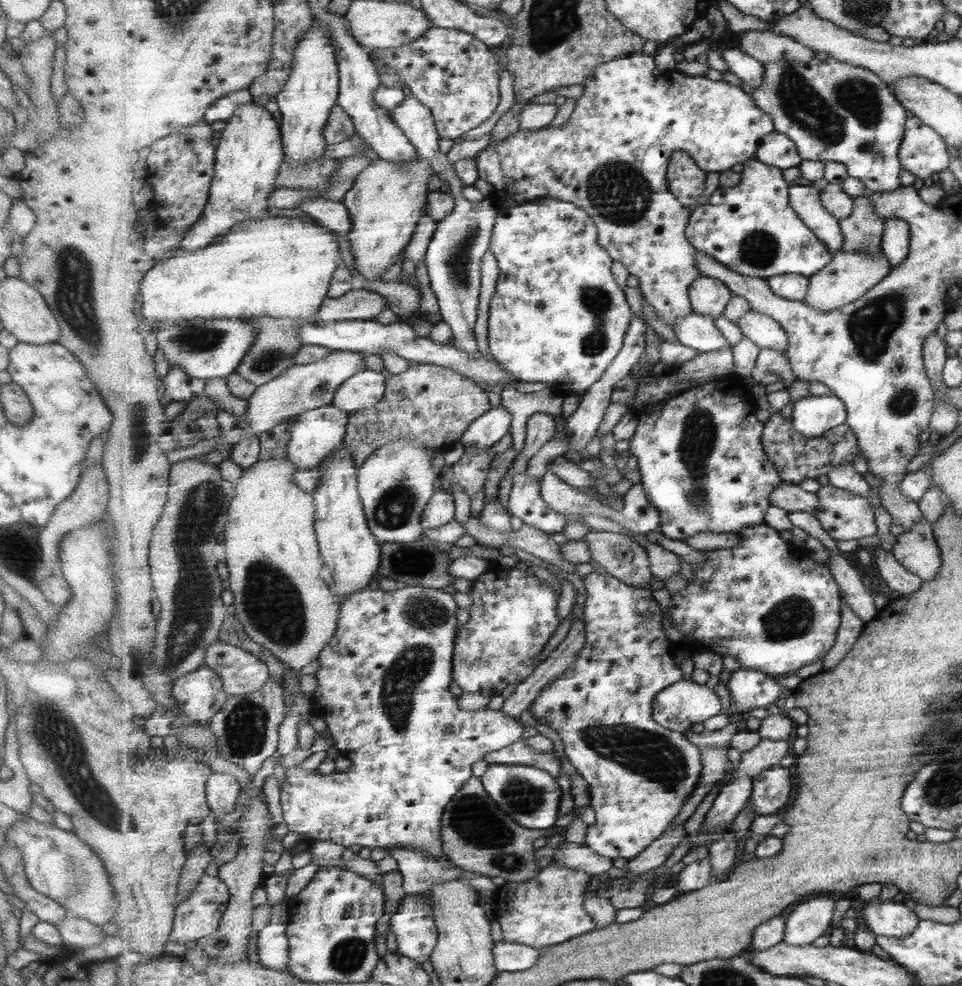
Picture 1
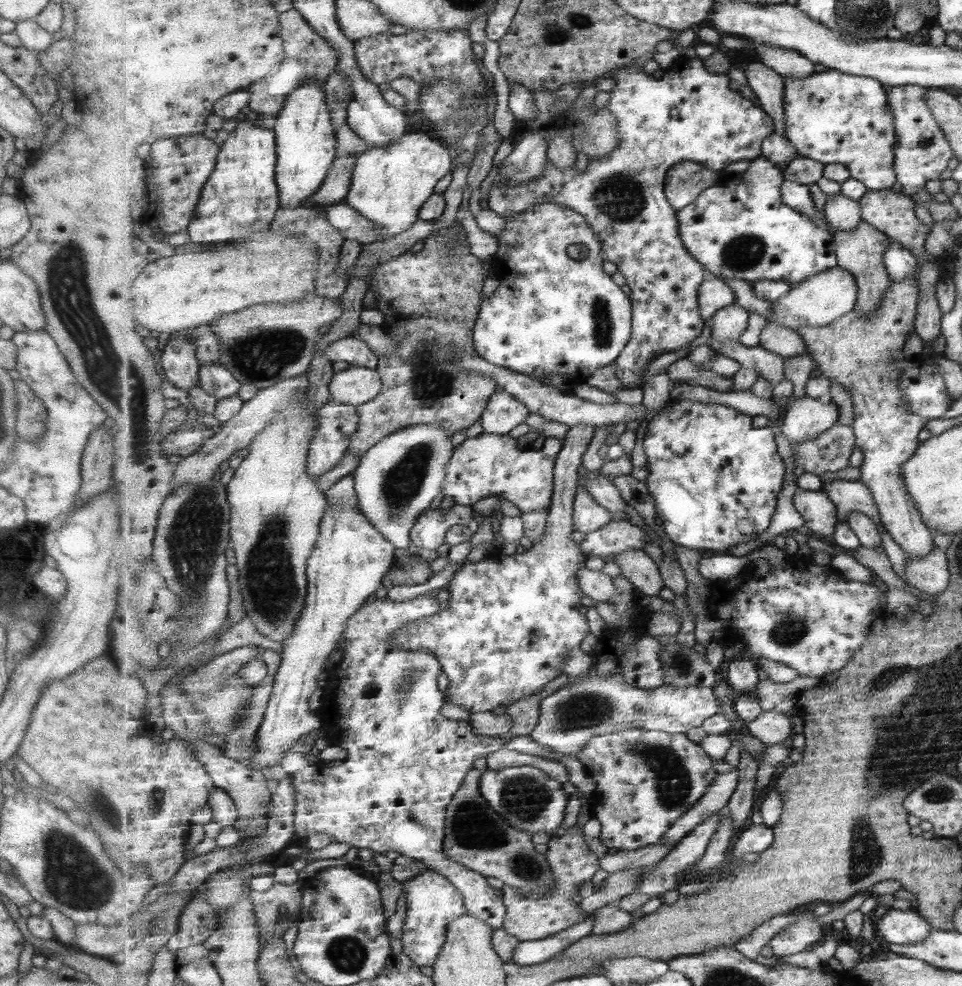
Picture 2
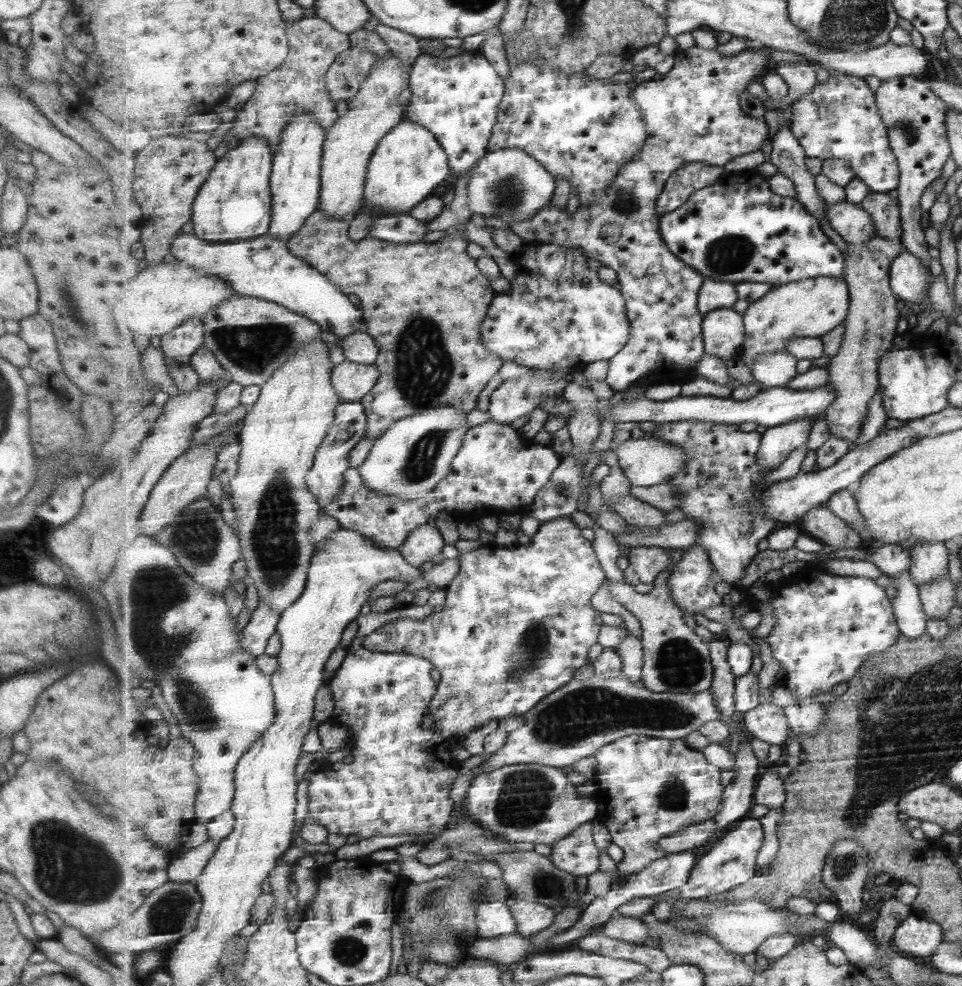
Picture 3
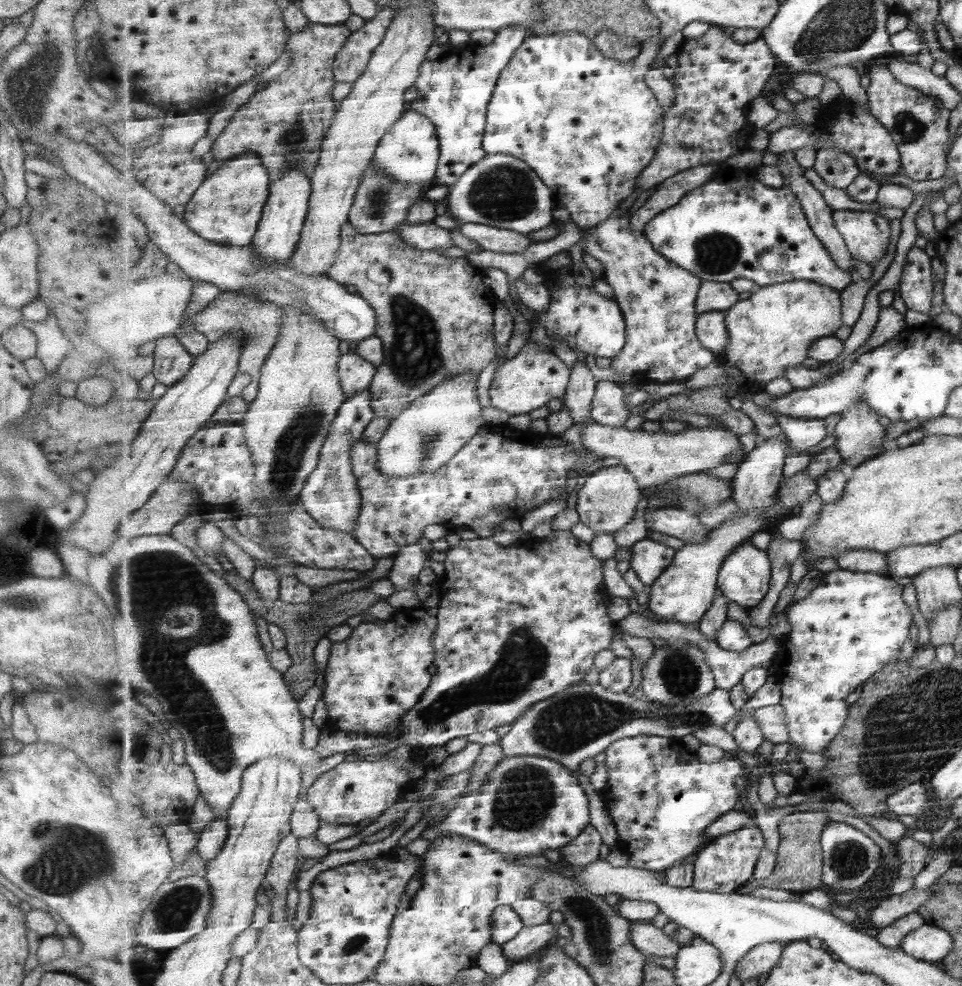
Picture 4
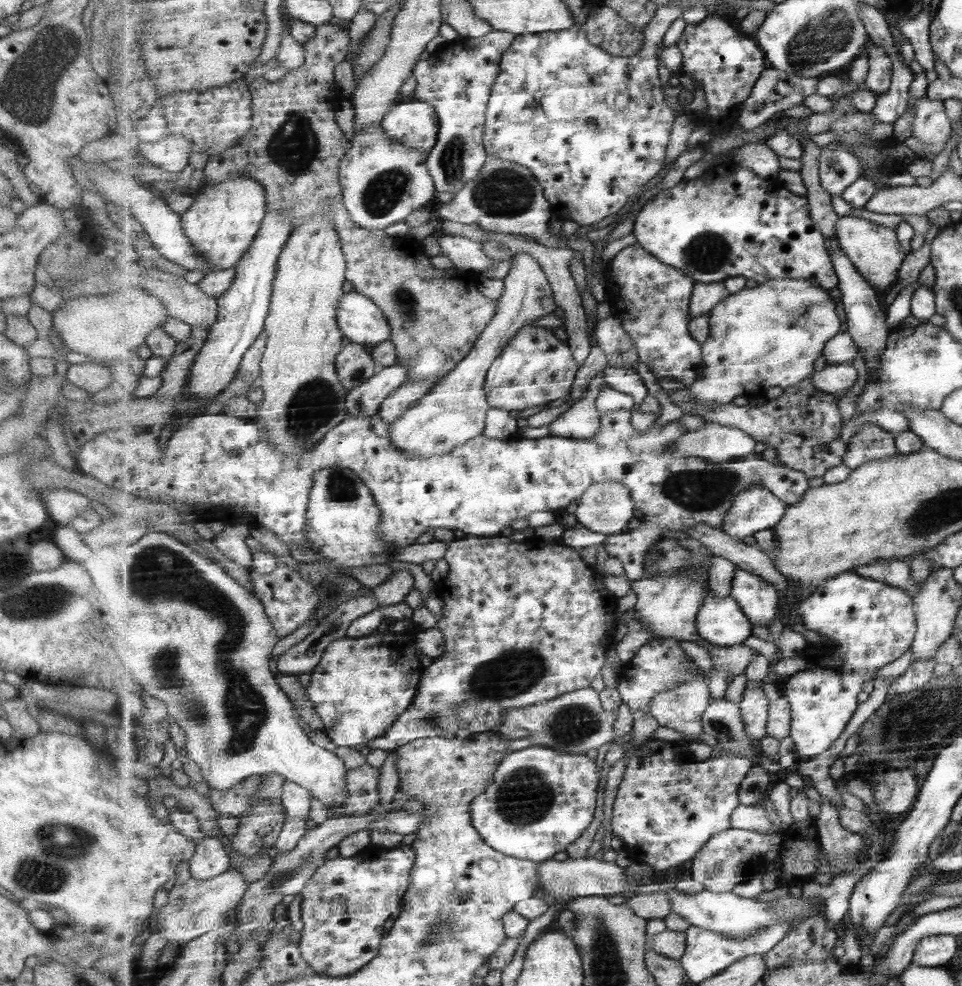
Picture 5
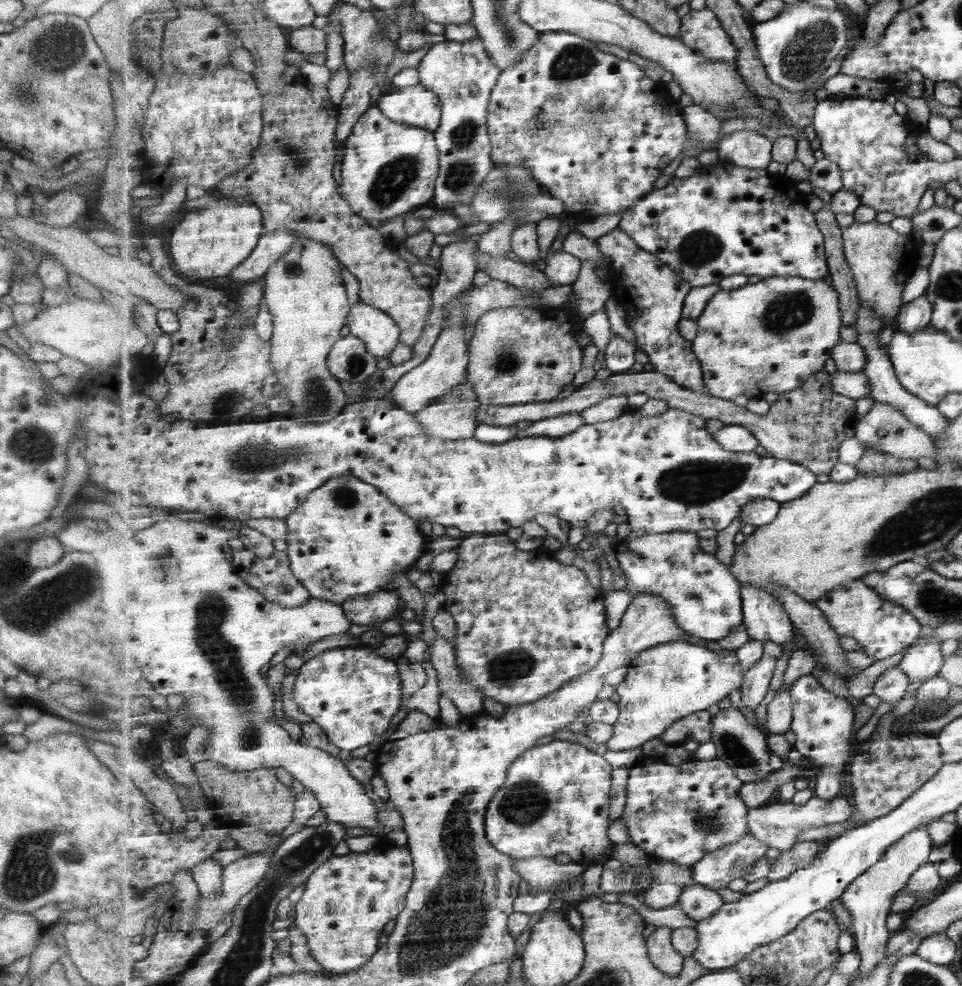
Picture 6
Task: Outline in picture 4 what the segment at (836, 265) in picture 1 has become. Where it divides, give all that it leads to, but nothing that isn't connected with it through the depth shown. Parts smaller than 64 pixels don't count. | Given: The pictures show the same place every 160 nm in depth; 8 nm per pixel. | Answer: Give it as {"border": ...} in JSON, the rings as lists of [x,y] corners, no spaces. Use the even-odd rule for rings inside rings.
{"border":[[[789,281],[758,288],[747,299],[736,302],[725,312],[725,325],[729,331],[727,348],[717,355],[717,365],[725,369],[731,383],[739,383],[753,392],[757,385],[766,385],[775,378],[785,377],[788,369],[803,365],[809,358],[813,343],[823,337],[833,337],[843,326],[842,298],[831,286],[813,281]]]}

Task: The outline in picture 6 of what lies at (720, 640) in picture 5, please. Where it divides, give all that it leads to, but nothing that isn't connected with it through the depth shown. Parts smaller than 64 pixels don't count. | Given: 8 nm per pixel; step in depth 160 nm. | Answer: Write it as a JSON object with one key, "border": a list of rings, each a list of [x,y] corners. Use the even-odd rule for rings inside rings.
{"border":[[[668,532],[638,536],[615,543],[615,554],[633,595],[655,595],[672,607],[676,624],[686,634],[710,641],[727,636],[744,622],[742,584],[714,553],[705,552],[694,532]]]}

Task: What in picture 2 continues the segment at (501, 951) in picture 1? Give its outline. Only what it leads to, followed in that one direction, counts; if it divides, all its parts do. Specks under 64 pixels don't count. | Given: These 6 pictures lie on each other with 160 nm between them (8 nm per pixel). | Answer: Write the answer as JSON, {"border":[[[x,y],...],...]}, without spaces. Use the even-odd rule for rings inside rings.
{"border":[[[591,914],[583,922],[563,930],[551,938],[519,942],[514,954],[514,962],[520,966],[541,964],[552,959],[555,954],[567,951],[573,944],[590,937],[595,928],[596,916]]]}

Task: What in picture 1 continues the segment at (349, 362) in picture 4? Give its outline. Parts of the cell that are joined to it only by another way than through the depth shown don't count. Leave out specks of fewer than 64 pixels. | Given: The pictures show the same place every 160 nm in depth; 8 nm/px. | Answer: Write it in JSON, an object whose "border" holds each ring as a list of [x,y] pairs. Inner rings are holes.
{"border":[[[363,368],[337,390],[332,404],[348,413],[371,408],[383,400],[387,385],[380,371]]]}

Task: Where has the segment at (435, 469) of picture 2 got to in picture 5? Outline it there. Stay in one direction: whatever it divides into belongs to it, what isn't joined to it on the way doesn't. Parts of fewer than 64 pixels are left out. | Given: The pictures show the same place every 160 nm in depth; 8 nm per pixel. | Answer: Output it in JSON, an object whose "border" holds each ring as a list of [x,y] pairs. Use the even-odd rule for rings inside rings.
{"border":[[[521,251],[514,255],[503,282],[505,287],[498,299],[497,315],[484,334],[481,334],[471,353],[443,377],[435,388],[429,391],[427,397],[415,403],[411,410],[392,423],[390,431],[393,444],[407,456],[421,460],[433,459],[453,452],[459,445],[481,435],[485,430],[487,412],[492,407],[485,391],[489,369],[521,329],[532,326],[537,318],[559,313],[553,287],[543,267],[532,254]]]}

